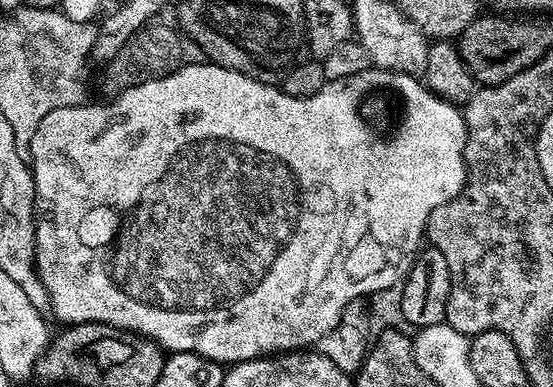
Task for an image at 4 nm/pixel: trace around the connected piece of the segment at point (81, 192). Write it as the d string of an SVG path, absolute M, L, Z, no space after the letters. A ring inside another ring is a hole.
M201 62L202 64L183 63L172 74L162 76L158 80L145 80L143 84L137 84L131 88L126 88L116 97L107 99L106 104L90 104L83 102L76 106L64 106L44 114L44 118L36 126L36 134L32 134L28 151L29 159L32 161L32 171L34 174L34 267L38 269L38 277L43 286L46 287L46 299L49 307L54 307L54 316L58 320L63 320L63 325L71 324L107 324L113 328L121 328L127 334L137 334L145 339L153 340L159 348L167 353L191 352L200 354L209 360L215 360L217 364L229 366L239 364L245 360L256 360L260 356L273 356L283 352L297 352L309 349L319 340L325 341L335 326L340 322L344 310L351 307L361 296L365 298L373 297L380 290L393 288L399 283L398 267L402 263L405 265L419 251L426 234L426 223L428 214L436 210L436 206L444 206L466 185L466 159L464 150L466 149L466 118L463 109L456 104L449 104L444 98L436 95L431 88L418 76L409 76L403 72L386 72L382 68L369 67L360 70L360 74L352 74L352 78L336 78L327 80L326 85L316 94L311 96L290 96L283 92L281 87L273 84L265 84L256 78L248 78L248 74L240 74L236 70L228 70L224 66L213 62ZM391 84L398 91L398 96L402 99L402 117L398 120L398 125L394 128L391 136L377 136L375 130L369 123L366 123L361 116L360 106L366 97L377 93L377 88L386 88Z

